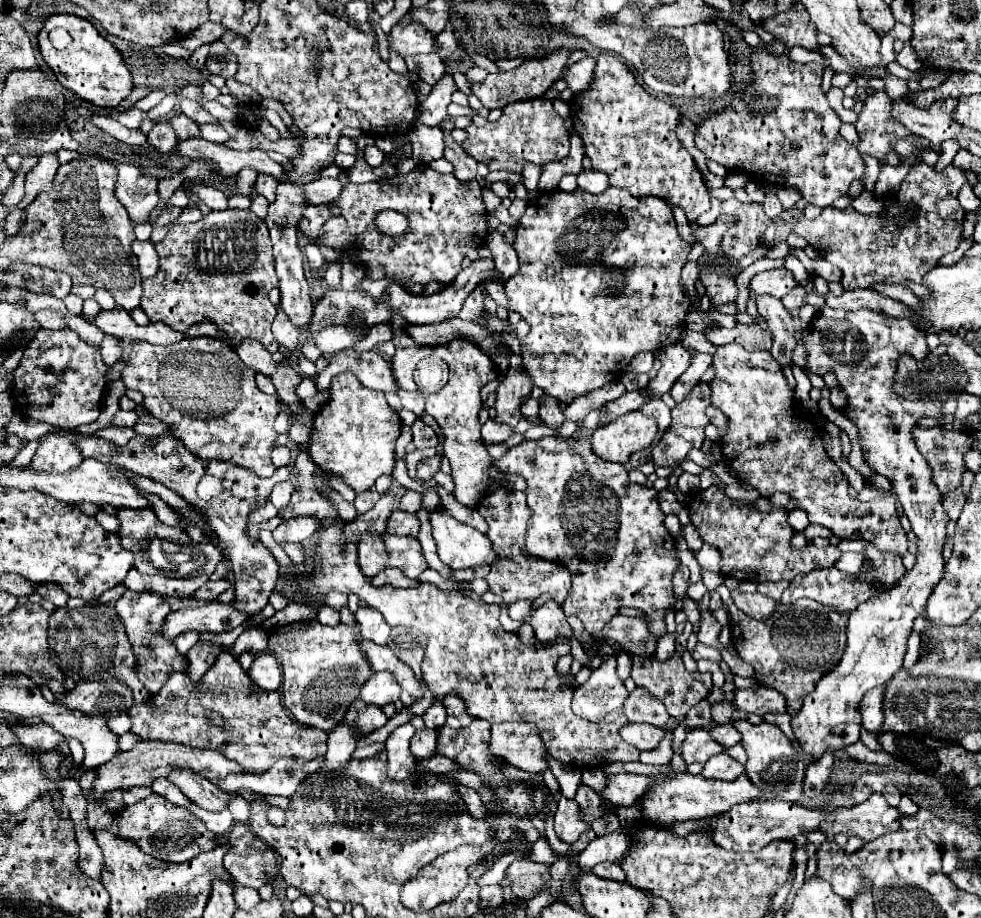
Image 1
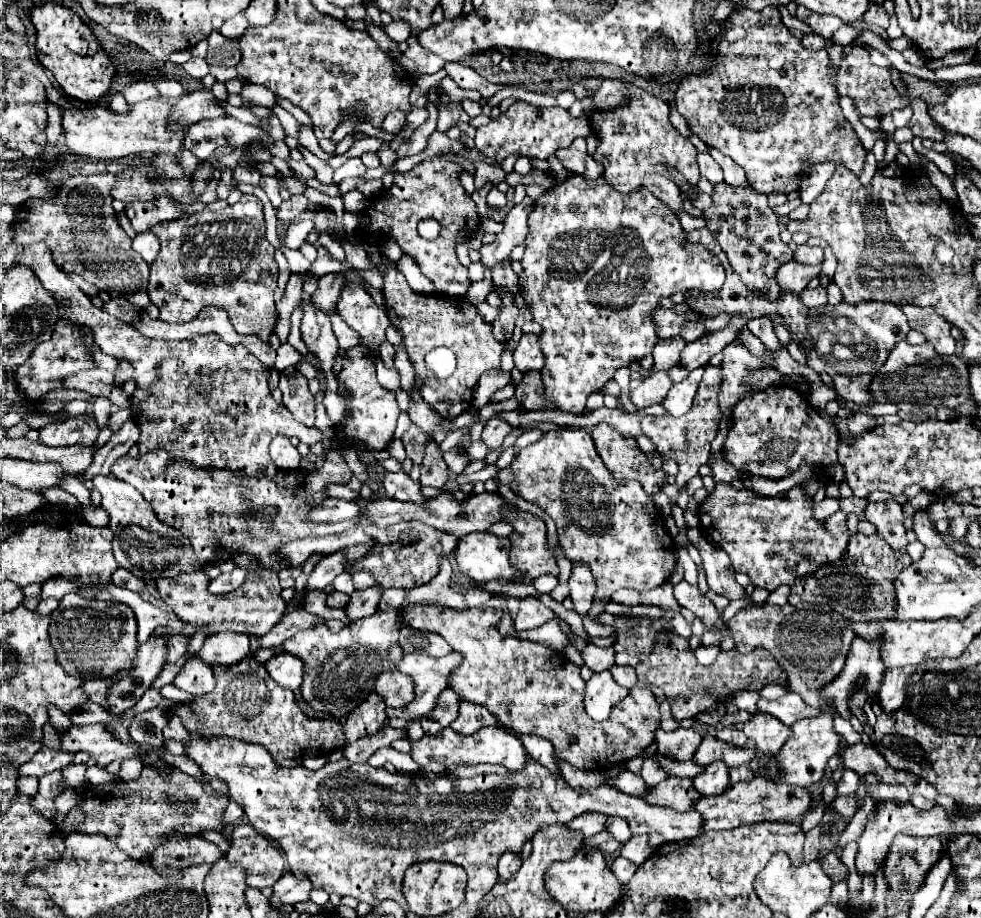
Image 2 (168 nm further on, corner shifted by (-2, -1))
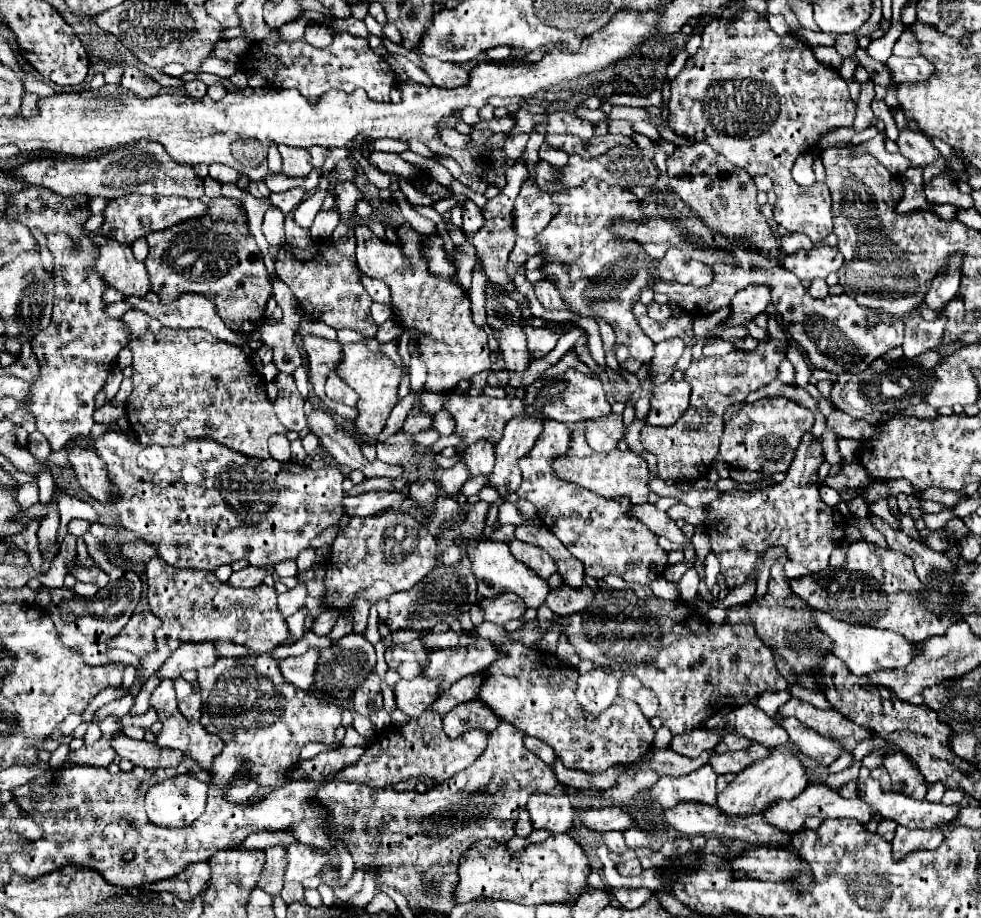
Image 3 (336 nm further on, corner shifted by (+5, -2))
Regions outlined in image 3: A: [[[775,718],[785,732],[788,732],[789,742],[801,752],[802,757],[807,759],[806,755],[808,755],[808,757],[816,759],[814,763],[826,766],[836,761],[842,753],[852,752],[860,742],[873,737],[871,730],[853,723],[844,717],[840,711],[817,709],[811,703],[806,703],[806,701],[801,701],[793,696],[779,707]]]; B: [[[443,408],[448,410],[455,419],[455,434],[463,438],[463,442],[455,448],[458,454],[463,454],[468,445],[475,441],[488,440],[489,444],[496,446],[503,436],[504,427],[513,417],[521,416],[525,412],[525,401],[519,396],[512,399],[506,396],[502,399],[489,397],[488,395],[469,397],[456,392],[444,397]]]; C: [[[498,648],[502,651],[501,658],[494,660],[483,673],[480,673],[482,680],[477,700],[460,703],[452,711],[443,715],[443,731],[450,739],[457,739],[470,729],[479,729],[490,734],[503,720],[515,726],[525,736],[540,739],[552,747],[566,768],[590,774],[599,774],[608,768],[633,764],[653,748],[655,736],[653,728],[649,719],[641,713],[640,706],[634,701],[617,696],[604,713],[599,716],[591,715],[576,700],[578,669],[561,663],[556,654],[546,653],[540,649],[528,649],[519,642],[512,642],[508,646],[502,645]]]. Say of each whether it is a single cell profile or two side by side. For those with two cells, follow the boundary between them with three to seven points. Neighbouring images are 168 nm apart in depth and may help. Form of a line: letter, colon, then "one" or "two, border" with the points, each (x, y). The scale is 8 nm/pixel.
A: two, border (778, 720), (785, 717), (795, 717), (821, 735), (838, 739), (840, 744), (847, 750)
B: one
C: two, border (477, 700), (489, 707), (501, 719)

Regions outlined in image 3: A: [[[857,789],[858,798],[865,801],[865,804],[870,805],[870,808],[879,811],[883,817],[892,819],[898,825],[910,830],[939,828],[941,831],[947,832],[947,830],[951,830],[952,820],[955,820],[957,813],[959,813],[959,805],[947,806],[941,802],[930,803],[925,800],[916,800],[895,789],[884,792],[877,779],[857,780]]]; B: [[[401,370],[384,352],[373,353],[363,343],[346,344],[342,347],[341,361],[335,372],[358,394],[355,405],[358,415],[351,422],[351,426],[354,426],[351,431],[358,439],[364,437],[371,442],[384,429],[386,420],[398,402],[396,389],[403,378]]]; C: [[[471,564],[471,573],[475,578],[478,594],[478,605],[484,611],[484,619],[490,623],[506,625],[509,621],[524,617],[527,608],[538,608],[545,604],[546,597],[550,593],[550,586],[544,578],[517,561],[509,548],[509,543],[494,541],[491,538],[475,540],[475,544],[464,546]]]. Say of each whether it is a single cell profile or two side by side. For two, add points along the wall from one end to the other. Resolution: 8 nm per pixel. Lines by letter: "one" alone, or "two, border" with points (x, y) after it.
A: one
B: one
C: two, border (480, 599), (483, 597), (494, 597), (502, 592), (510, 591), (520, 598), (526, 608)

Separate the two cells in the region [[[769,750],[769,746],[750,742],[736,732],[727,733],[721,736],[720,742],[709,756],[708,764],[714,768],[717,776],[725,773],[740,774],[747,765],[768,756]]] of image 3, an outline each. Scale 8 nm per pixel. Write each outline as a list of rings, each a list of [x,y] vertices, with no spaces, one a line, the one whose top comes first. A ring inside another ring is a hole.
[[[736,732],[727,733],[726,735],[721,736],[721,740],[716,745],[713,752],[715,753],[729,753],[741,751],[750,747],[750,740],[742,735],[738,735]]]
[[[751,742],[750,747],[741,751],[729,753],[712,752],[712,755],[709,756],[708,764],[714,768],[717,776],[725,773],[740,774],[740,771],[747,768],[747,765],[768,756],[769,750],[769,746]]]

